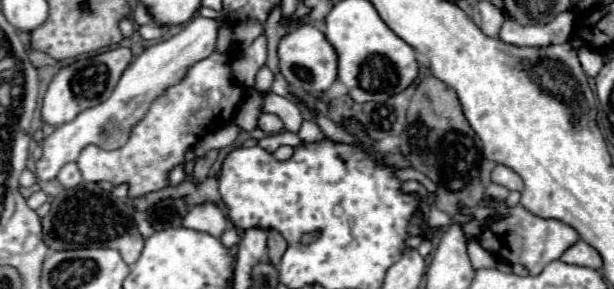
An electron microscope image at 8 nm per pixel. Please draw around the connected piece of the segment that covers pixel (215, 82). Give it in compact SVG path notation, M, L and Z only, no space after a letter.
M213 51L207 59L197 61L187 75L167 87L147 109L145 117L131 129L129 141L113 151L87 145L77 165L85 181L109 181L111 185L129 185L129 197L141 197L169 185L169 171L185 163L185 153L199 143L201 135L229 125L243 101L245 87L231 75L231 53Z

